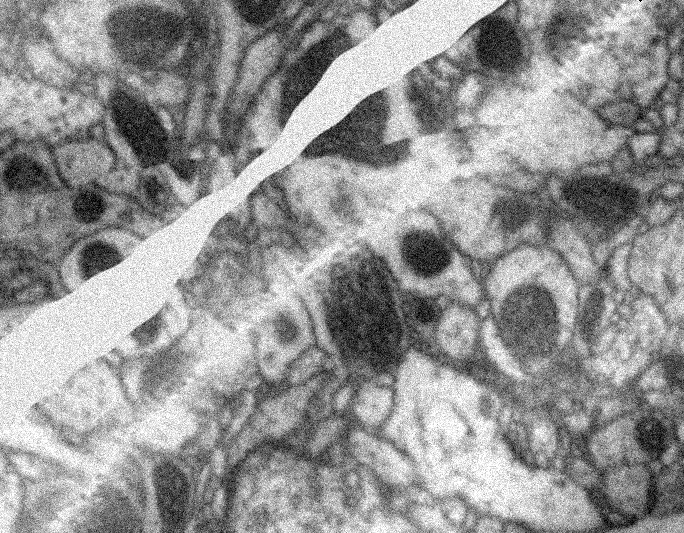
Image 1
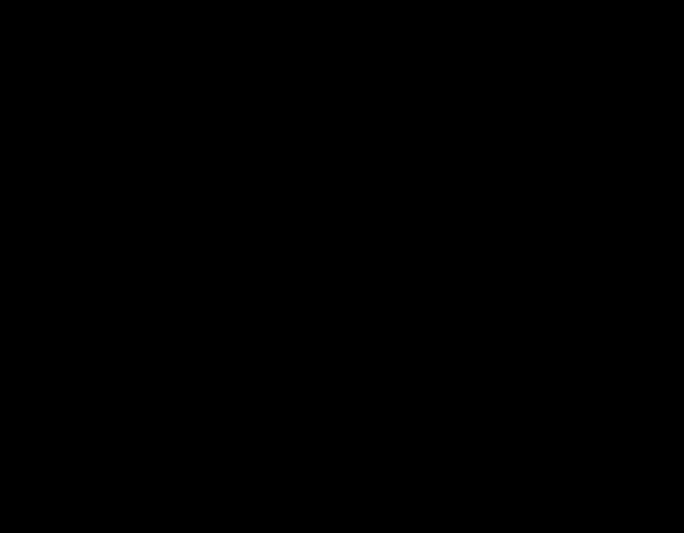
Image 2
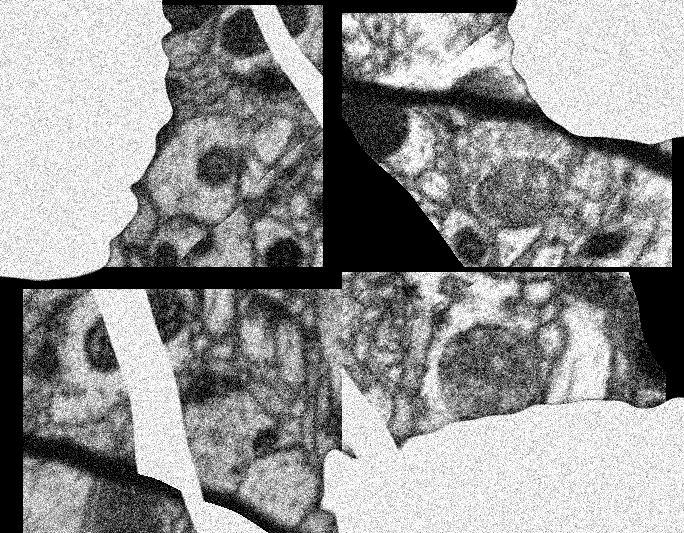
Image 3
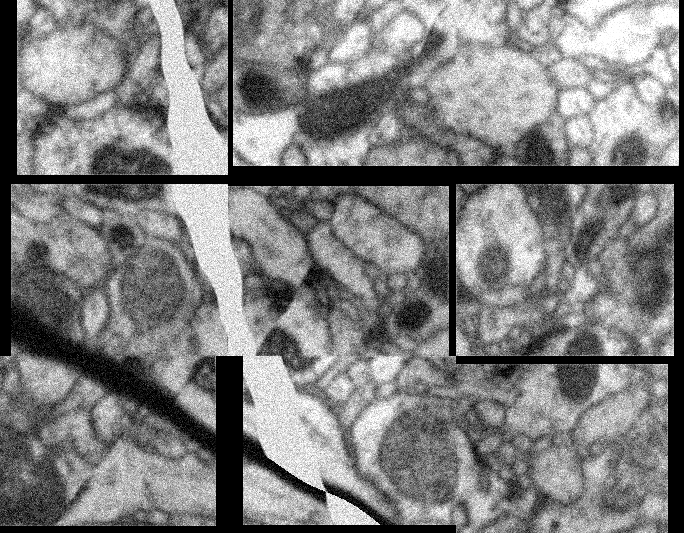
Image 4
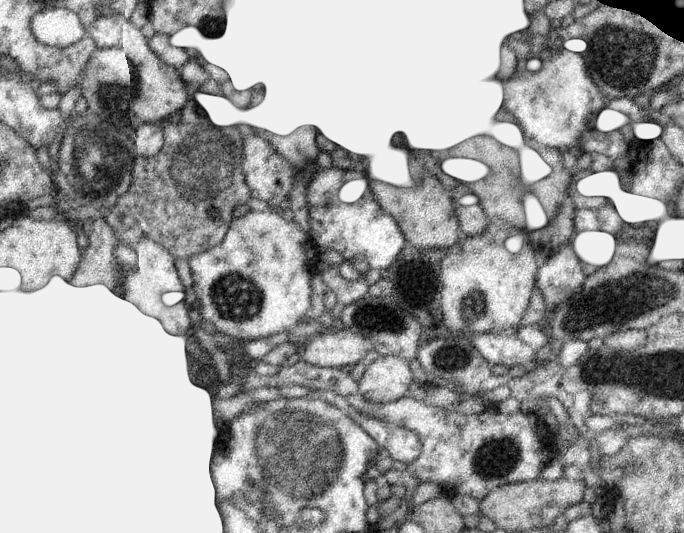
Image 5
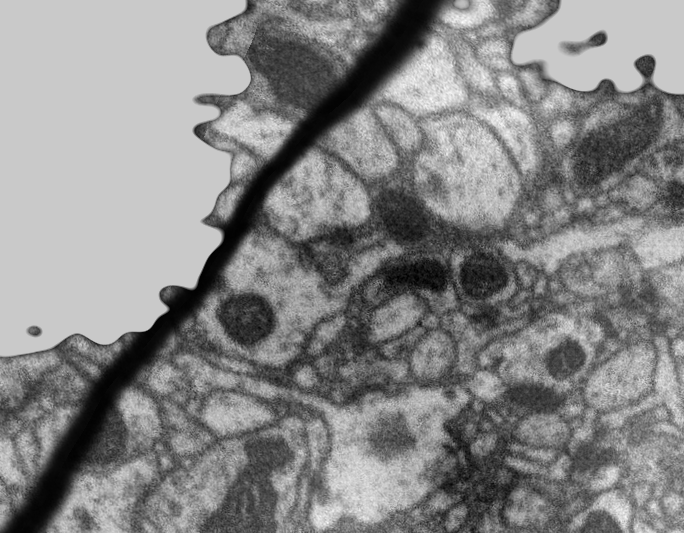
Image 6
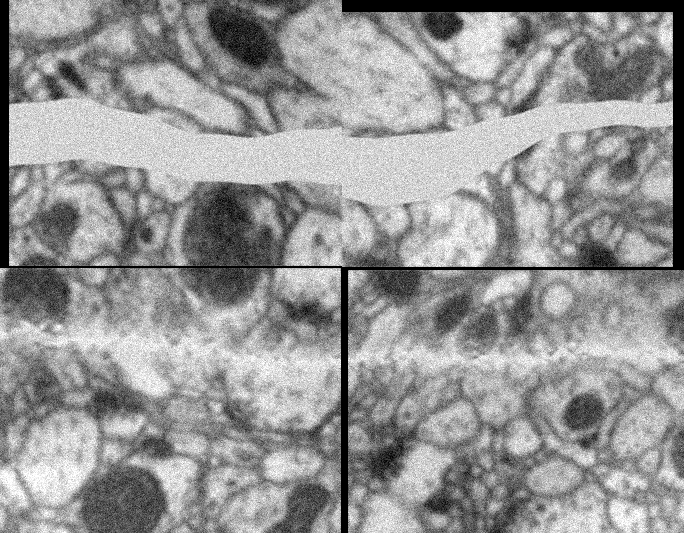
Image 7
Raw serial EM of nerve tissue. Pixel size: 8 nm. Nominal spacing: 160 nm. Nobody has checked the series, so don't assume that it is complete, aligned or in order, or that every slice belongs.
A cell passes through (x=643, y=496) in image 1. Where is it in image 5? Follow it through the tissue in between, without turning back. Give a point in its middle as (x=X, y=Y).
(x=440, y=520)

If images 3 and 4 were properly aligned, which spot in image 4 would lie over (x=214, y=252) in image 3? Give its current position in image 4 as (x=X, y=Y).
(x=429, y=196)

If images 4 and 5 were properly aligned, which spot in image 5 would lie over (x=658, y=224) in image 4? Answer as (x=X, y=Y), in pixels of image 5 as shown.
(x=632, y=359)

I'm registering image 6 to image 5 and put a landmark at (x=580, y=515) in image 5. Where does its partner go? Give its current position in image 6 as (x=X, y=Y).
(x=673, y=365)

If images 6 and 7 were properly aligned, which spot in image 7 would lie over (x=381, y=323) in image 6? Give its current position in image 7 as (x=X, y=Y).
(x=403, y=380)

